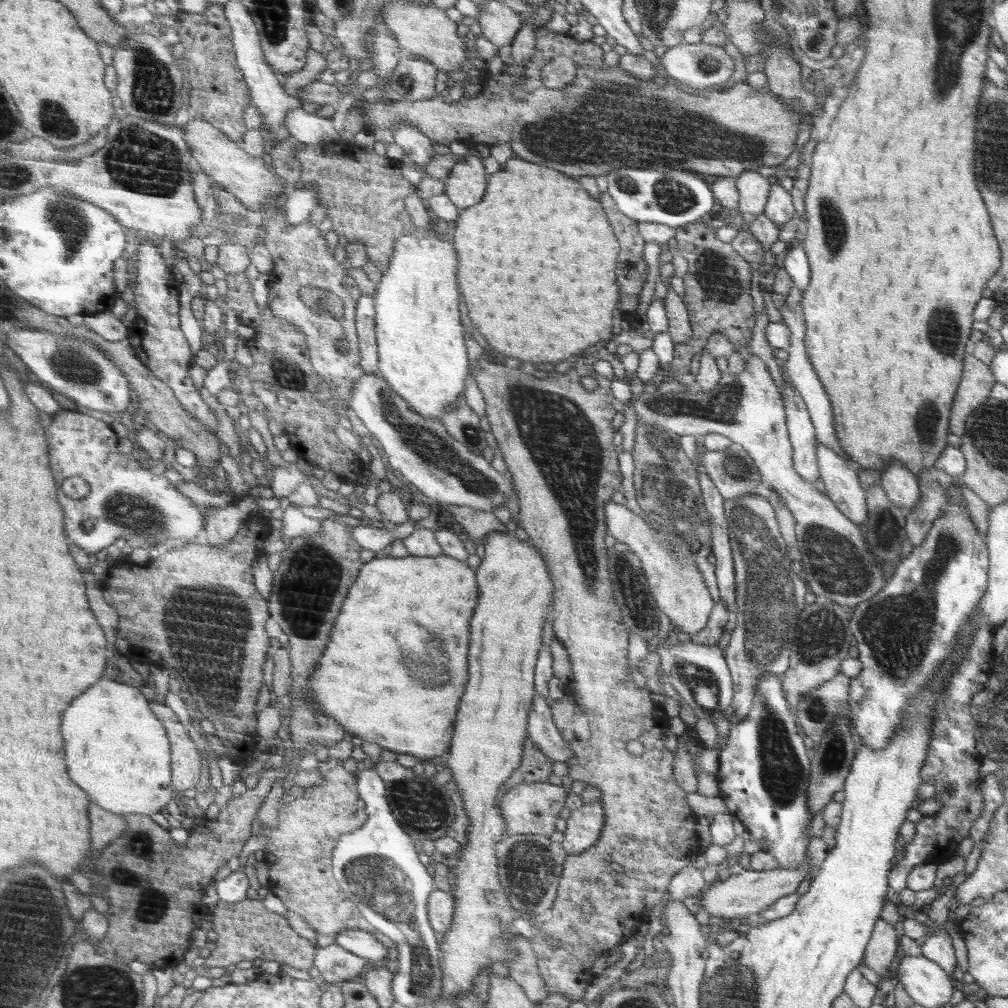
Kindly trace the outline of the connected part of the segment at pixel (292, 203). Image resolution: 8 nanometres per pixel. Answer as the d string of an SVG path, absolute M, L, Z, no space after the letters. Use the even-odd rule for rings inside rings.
M311 184L290 190L285 196L286 222L289 226L296 226L311 216L311 212L318 206L318 197Z

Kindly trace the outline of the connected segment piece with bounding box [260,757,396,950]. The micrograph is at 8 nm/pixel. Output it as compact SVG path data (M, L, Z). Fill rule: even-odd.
M329 757L325 761L320 761L315 768L313 787L306 787L301 792L296 793L291 798L284 798L282 805L279 807L278 824L274 826L263 826L260 833L270 839L270 843L265 852L273 852L276 854L274 859L269 858L269 854L265 857L264 862L268 865L268 892L282 900L284 908L290 913L300 914L304 918L304 922L312 927L317 933L335 936L348 928L362 928L362 930L370 930L370 934L378 934L378 940L382 938L382 942L386 942L386 946L394 948L394 942L380 934L379 930L374 930L364 918L361 912L356 909L352 900L346 896L332 874L332 842L336 842L340 836L354 832L365 824L366 812L356 808L358 802L358 792L354 784L354 776L356 772L348 772L342 768L342 762L333 757Z

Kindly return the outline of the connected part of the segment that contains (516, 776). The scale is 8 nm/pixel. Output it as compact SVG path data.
M531 742L525 744L525 756L522 757L522 764L498 789L497 800L500 802L501 797L508 789L518 786L519 784L532 784L536 782L544 782L552 775L552 764L554 760L548 758L542 751Z

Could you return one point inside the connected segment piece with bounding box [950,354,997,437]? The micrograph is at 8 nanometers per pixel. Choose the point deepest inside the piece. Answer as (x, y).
(976, 387)

